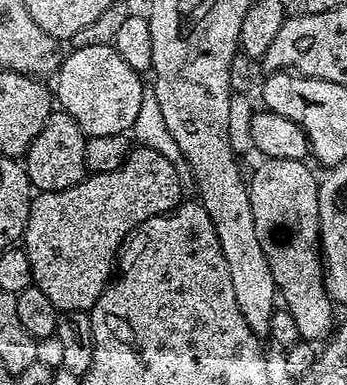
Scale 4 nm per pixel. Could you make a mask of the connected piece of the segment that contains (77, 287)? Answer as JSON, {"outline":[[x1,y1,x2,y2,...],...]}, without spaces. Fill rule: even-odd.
{"outline":[[139,145,128,152,117,171,93,173,65,191,36,192,31,199,27,226,21,238,21,247,29,255,32,282,49,298,49,303,62,312,89,311,107,290,117,265,123,241,145,219,170,213,181,203,183,185,179,182,177,165,149,146]]}

